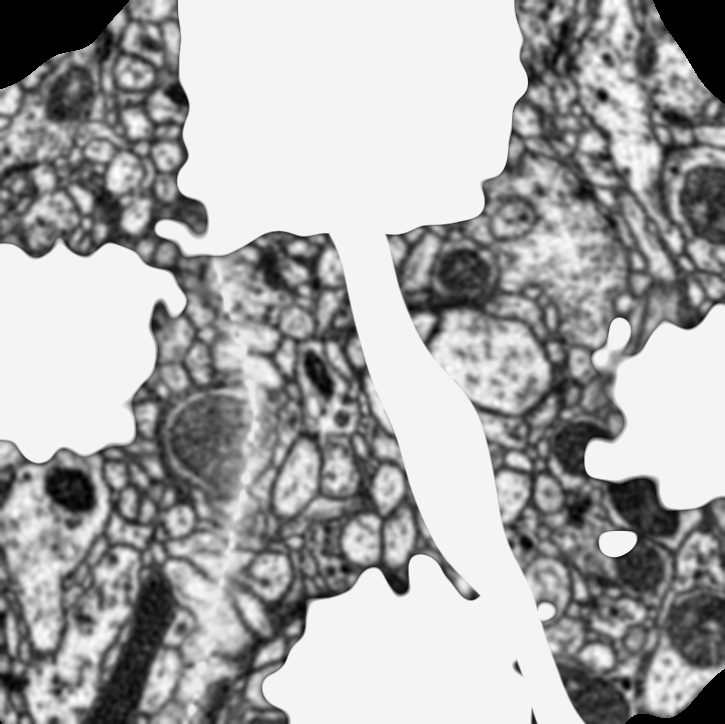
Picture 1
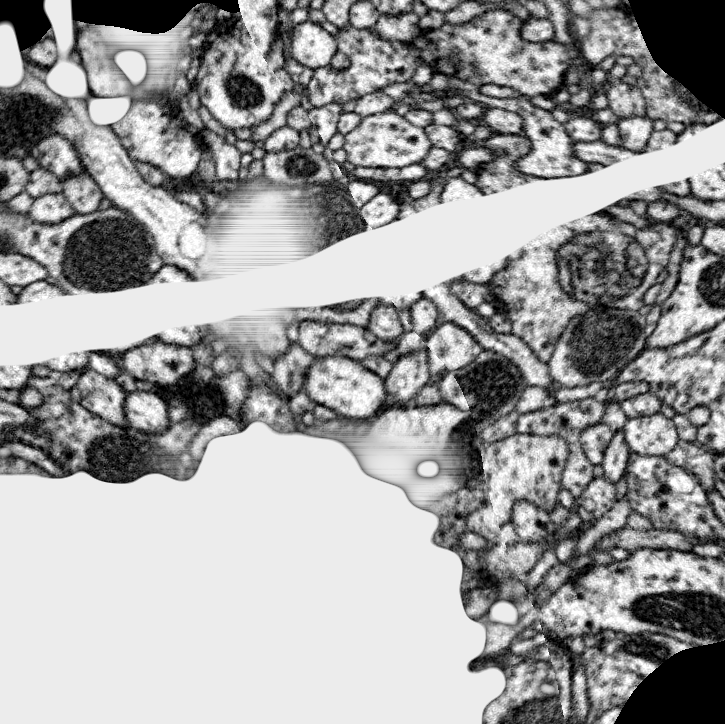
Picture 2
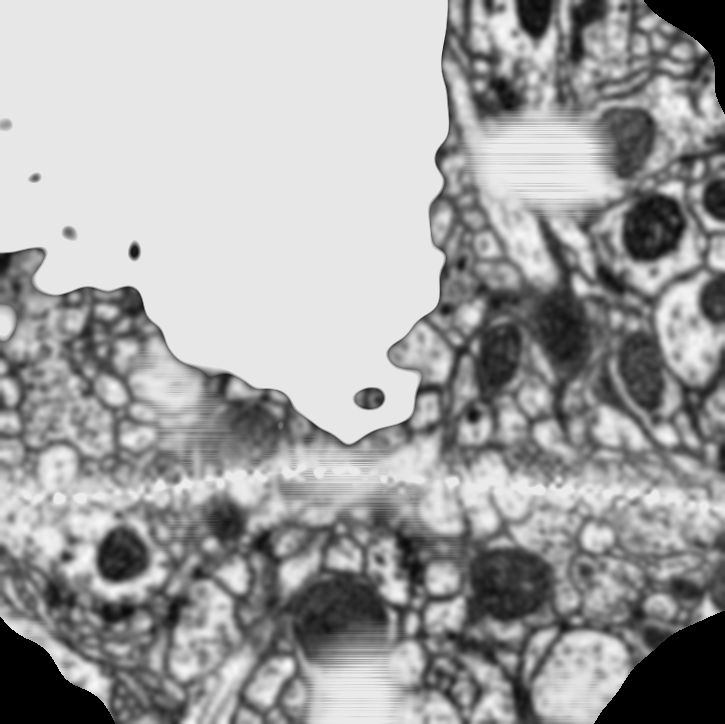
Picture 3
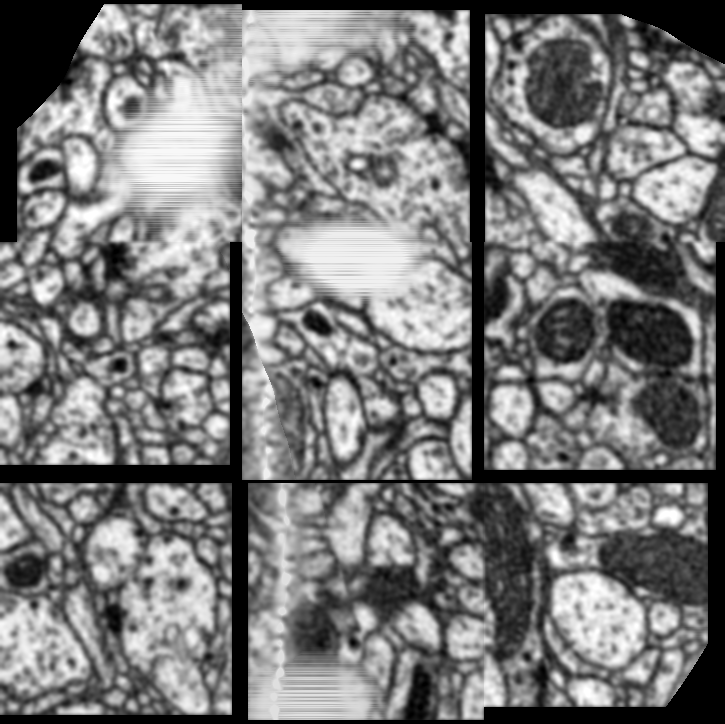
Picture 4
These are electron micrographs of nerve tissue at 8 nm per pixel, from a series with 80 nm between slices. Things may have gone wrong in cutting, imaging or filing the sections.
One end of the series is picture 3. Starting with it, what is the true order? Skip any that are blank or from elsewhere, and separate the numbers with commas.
3, 2, 4, 1

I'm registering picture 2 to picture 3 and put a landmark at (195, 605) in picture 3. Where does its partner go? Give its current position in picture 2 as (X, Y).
(179, 140)

